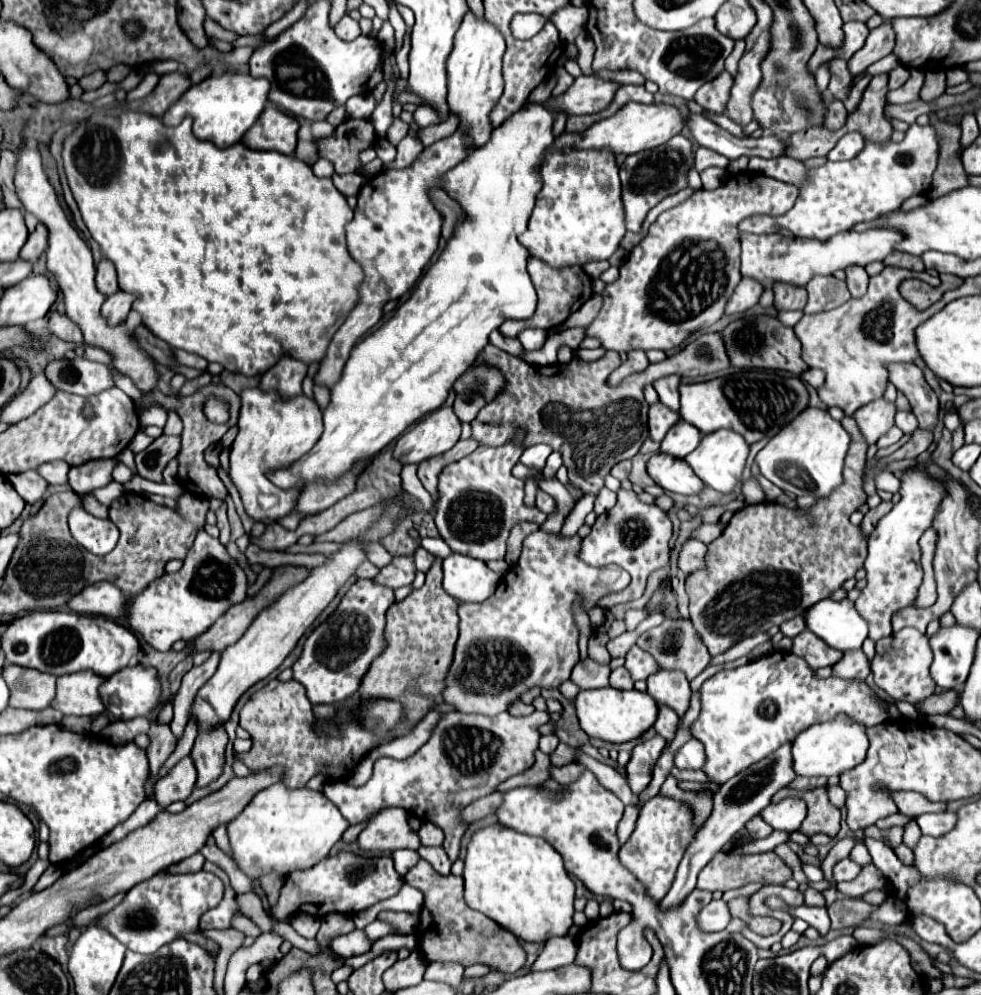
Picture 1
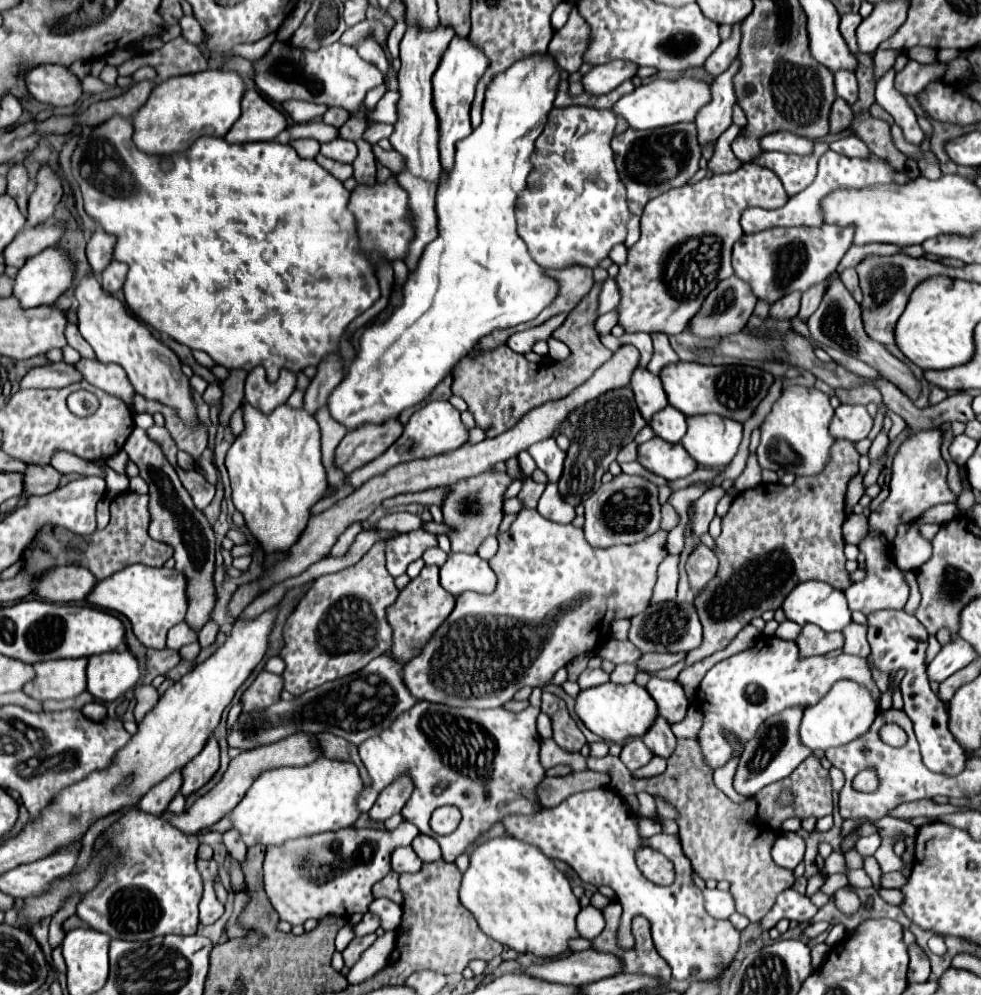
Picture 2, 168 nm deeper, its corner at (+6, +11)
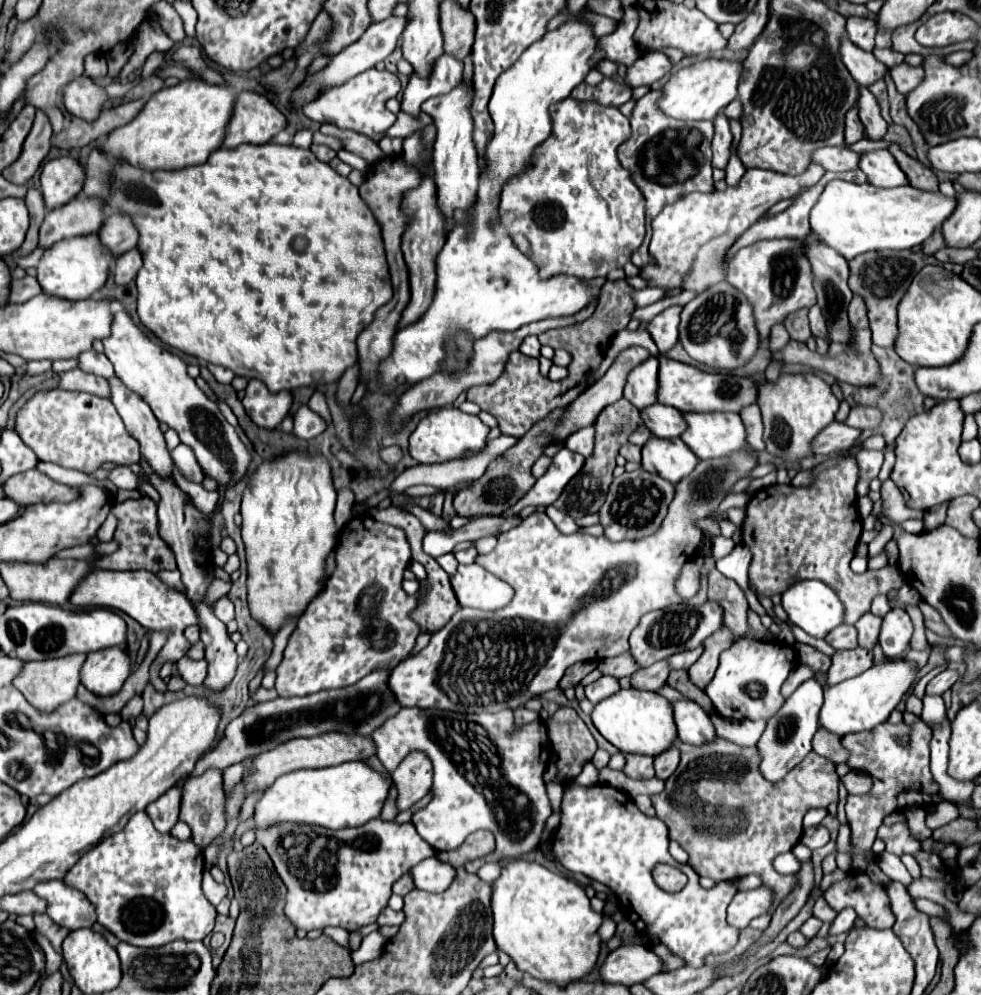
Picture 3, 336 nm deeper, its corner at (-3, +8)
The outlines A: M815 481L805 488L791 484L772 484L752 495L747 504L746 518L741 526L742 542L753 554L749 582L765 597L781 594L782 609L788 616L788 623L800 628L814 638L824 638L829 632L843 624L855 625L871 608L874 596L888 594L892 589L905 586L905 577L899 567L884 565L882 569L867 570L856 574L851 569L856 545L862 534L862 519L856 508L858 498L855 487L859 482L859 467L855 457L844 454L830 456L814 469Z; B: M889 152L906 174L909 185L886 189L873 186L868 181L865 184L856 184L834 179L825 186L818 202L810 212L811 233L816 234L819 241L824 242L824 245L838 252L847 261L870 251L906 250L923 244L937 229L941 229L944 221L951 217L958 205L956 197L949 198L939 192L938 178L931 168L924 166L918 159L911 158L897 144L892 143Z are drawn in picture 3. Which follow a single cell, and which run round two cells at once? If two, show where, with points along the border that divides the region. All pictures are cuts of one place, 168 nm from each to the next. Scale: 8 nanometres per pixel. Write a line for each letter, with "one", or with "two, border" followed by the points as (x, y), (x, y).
A: two, border (782, 594), (796, 581), (819, 579), (834, 591), (842, 603), (843, 623)
B: two, border (909, 185), (925, 191), (938, 192)

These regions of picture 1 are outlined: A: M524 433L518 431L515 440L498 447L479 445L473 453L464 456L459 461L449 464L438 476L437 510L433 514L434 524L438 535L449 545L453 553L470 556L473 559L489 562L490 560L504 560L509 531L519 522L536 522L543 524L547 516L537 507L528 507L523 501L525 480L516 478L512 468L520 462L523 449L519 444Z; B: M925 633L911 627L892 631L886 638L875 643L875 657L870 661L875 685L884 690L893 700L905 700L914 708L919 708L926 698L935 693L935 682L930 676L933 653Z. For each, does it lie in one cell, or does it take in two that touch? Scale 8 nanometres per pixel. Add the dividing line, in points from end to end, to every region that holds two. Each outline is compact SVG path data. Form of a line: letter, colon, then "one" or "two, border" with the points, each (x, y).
A: one
B: one

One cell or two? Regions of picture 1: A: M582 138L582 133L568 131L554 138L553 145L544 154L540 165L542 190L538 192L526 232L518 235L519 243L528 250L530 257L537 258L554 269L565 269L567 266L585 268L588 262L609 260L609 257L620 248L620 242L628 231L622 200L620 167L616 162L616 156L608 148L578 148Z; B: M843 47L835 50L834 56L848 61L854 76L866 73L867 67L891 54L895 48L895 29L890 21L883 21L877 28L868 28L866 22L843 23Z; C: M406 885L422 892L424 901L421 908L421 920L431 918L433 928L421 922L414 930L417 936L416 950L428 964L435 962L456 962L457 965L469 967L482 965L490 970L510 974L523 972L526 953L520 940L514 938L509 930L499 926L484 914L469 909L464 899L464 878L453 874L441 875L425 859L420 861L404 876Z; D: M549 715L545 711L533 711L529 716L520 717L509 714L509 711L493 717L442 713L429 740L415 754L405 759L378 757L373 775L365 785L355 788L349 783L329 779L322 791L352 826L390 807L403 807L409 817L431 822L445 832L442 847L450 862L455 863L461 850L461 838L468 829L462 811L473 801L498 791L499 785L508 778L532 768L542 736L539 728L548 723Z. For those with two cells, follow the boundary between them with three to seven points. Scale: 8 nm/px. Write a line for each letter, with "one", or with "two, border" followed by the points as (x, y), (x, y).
A: one
B: two, border (870, 29), (862, 46), (847, 60)
C: one
D: one

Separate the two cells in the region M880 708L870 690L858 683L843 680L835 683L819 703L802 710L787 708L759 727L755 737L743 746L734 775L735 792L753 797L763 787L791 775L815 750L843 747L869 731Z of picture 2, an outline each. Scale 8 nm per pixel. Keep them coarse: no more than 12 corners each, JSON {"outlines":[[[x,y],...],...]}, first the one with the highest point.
{"outlines":[[[835,683],[804,710],[799,742],[812,752],[869,731],[879,705],[866,687]],[[803,713],[767,719],[743,746],[735,792],[753,797],[812,754]]]}

